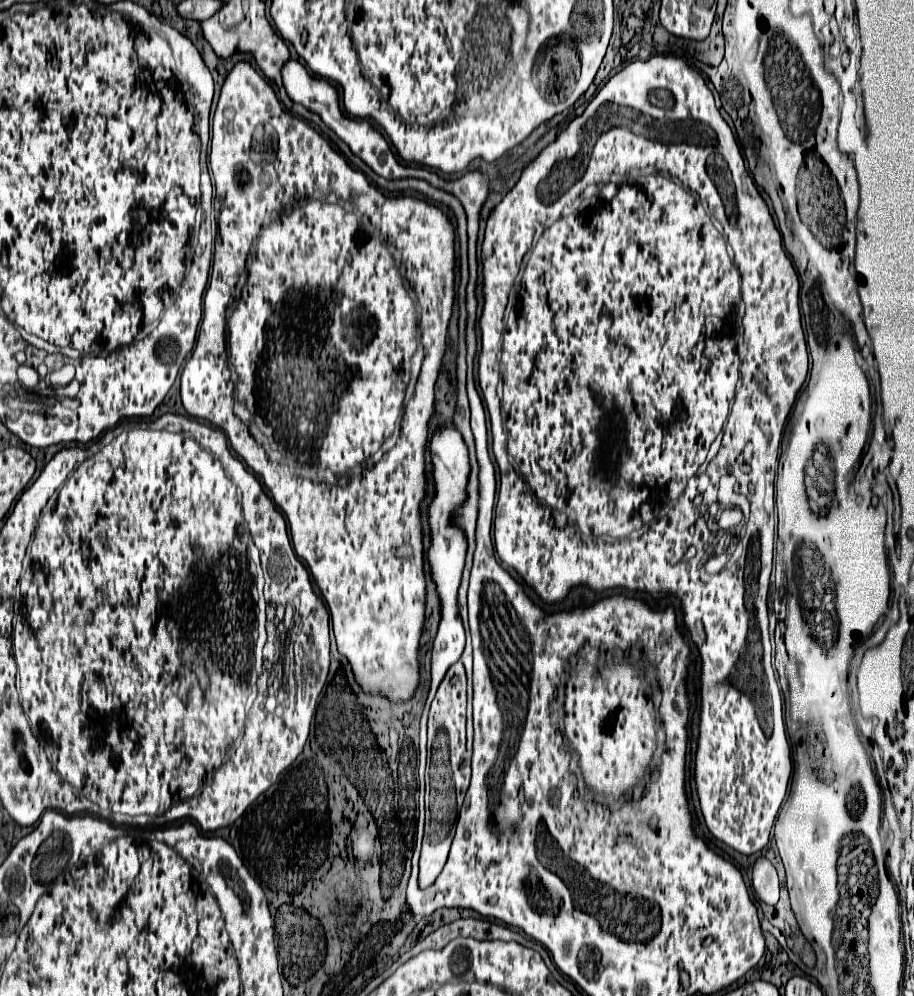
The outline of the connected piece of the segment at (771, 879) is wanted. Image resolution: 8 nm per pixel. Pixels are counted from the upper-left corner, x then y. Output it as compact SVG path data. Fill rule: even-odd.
M758 858L752 868L751 879L752 890L756 898L768 906L774 906L780 898L780 884L778 884L778 874L776 868L772 866L770 860Z

